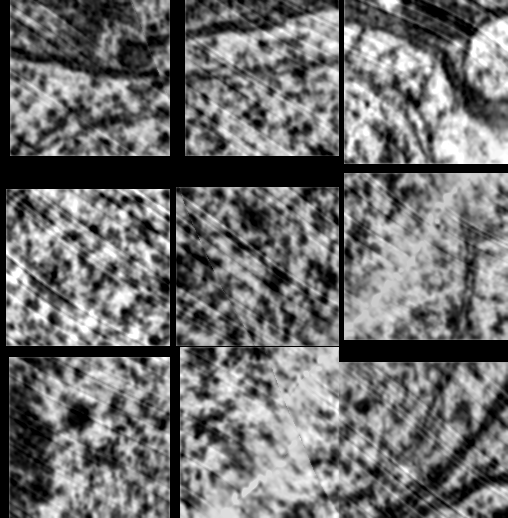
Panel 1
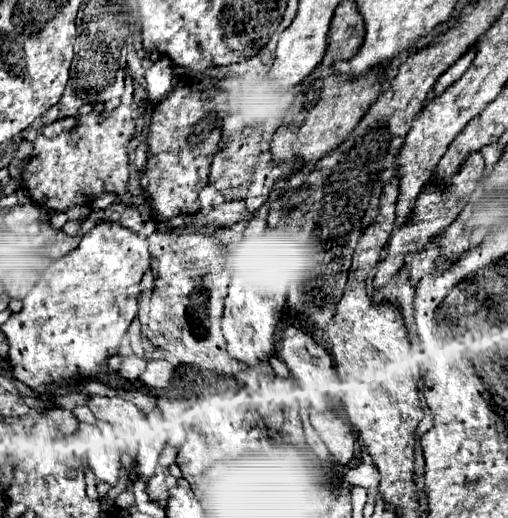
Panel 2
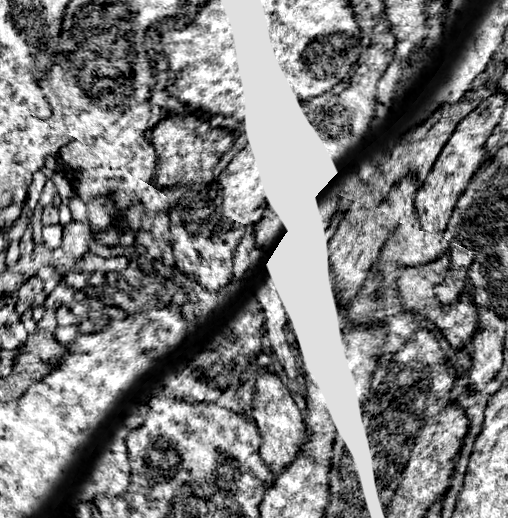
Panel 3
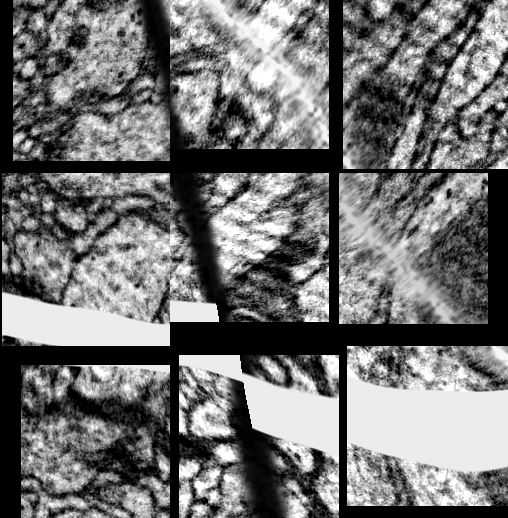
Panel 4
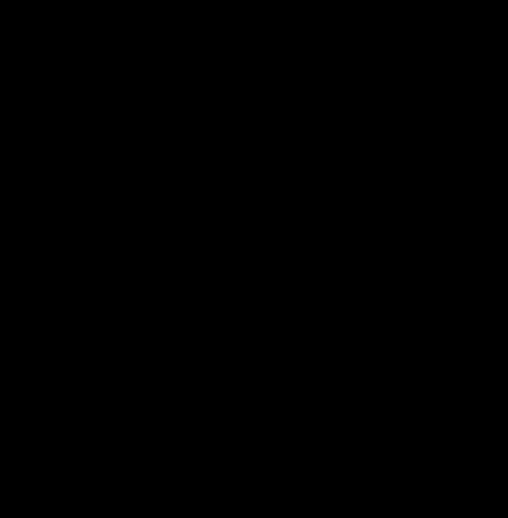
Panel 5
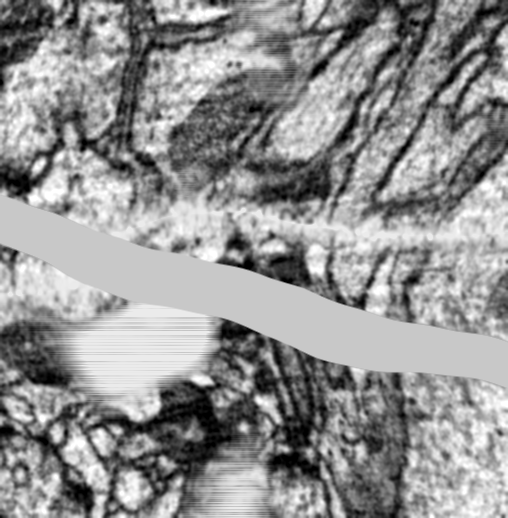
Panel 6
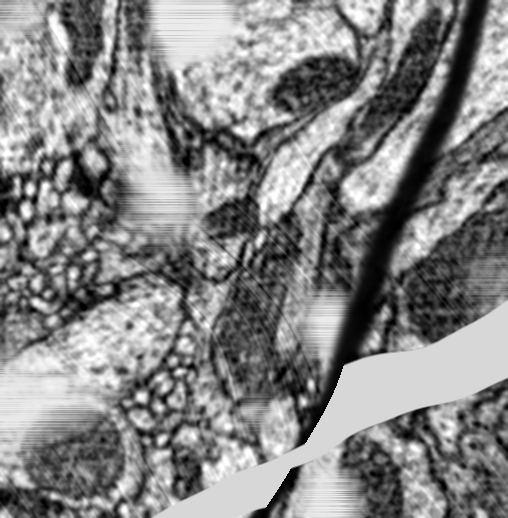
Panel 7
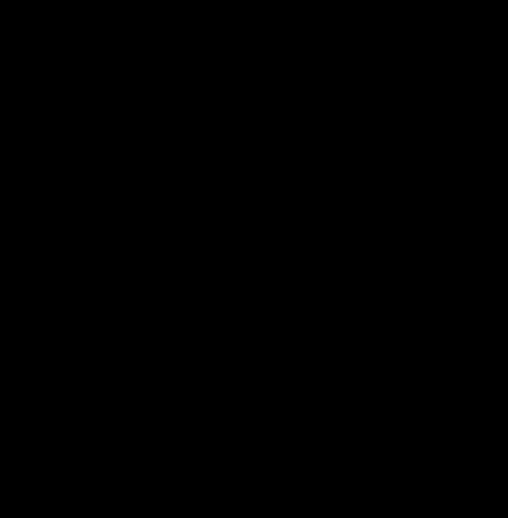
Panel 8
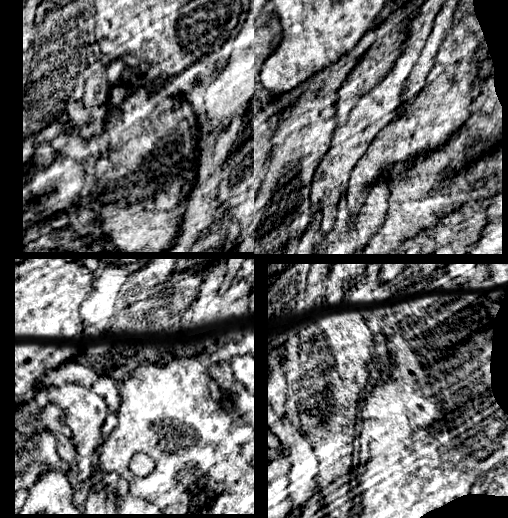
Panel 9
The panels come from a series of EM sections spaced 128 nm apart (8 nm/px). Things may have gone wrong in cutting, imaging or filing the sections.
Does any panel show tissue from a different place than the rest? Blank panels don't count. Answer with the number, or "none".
1

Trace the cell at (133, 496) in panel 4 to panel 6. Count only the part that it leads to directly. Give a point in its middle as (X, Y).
(17, 409)

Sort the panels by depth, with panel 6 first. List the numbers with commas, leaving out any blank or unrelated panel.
6, 4, 2, 9, 7, 3

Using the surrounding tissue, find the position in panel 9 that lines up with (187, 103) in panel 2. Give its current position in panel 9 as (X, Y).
(152, 111)

